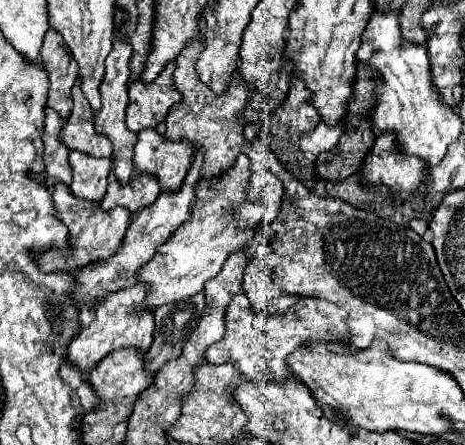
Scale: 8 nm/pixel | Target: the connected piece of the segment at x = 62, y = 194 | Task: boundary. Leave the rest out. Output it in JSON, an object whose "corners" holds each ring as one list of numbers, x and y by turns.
{"corners":[[67,185,55,187,53,201,55,201,57,217,69,227,69,239,75,247,75,253,73,253,73,263,71,263,71,257,55,255,55,251,37,253,37,261,43,271,57,271,57,269,71,271,77,267,85,267,91,261,113,257,115,249,119,249,123,245,123,237,127,235,127,225,131,223,131,213,127,213,127,209,103,211,101,205,91,205,91,201,79,201,79,197,71,197,71,189]]}

